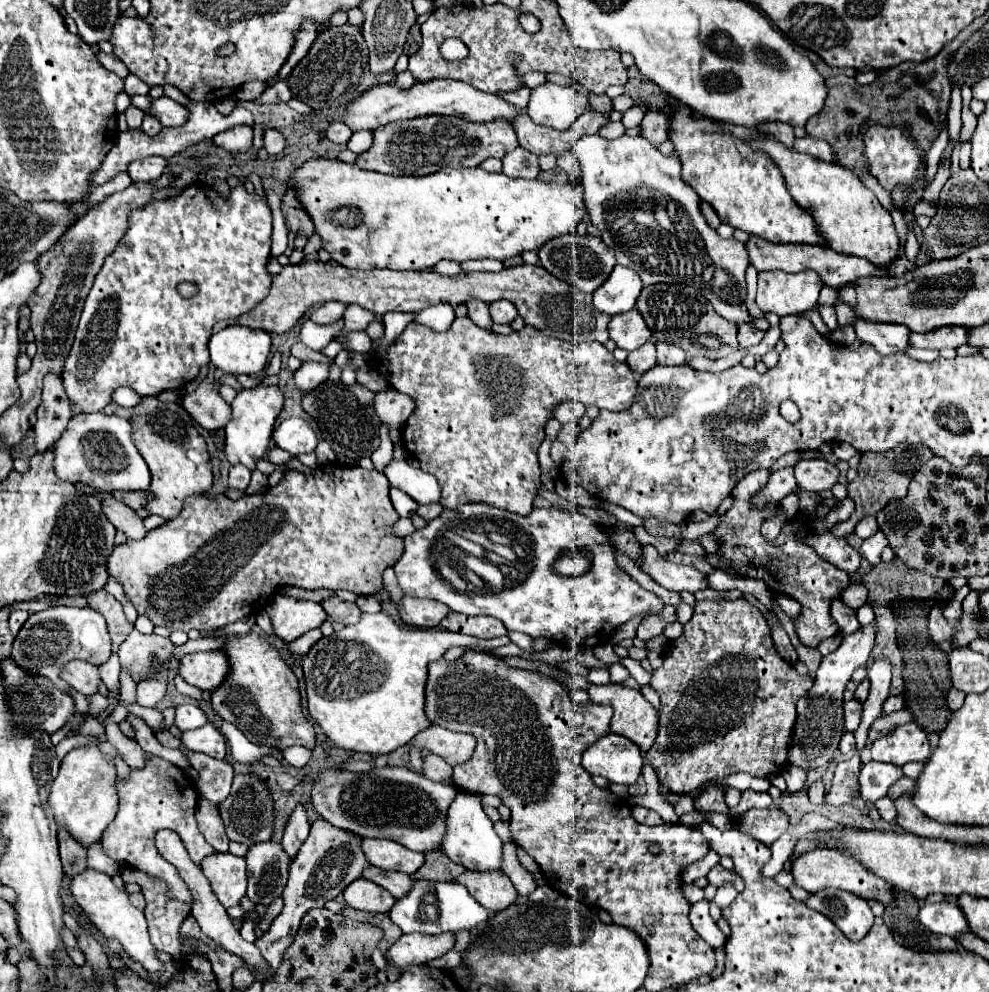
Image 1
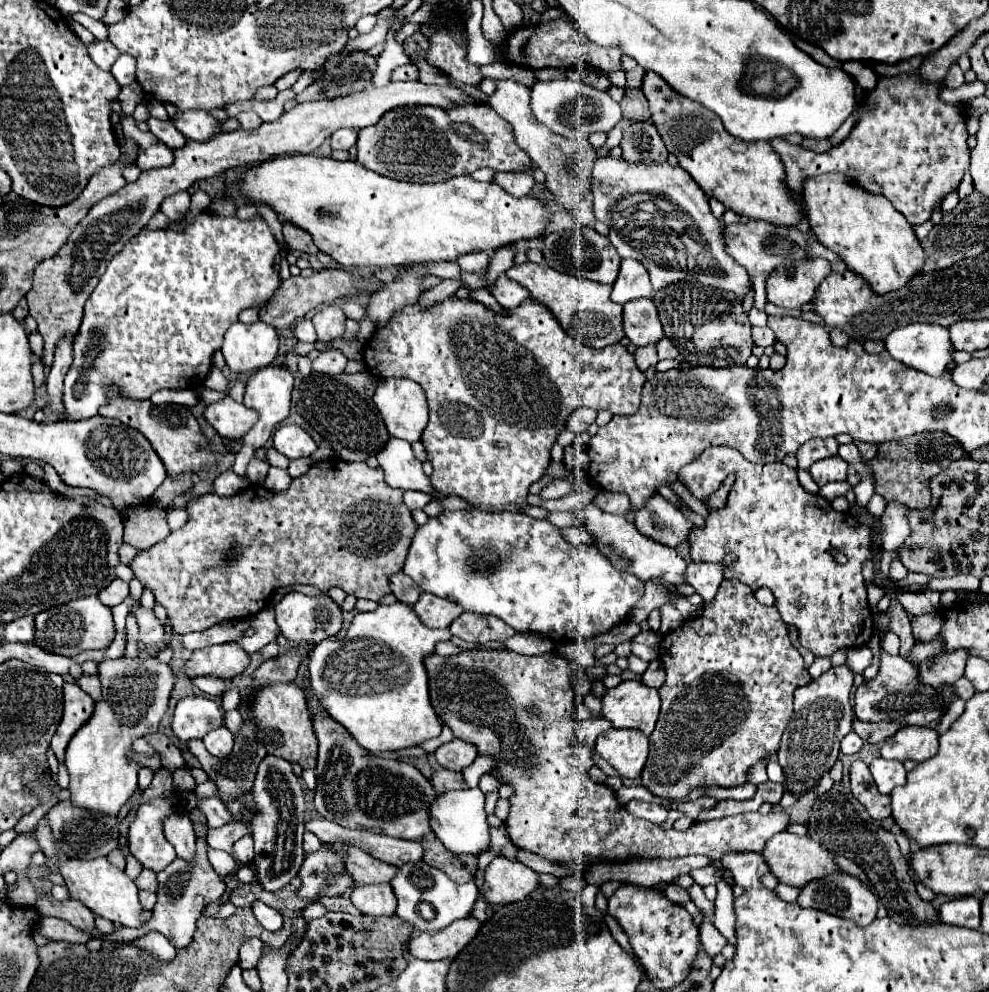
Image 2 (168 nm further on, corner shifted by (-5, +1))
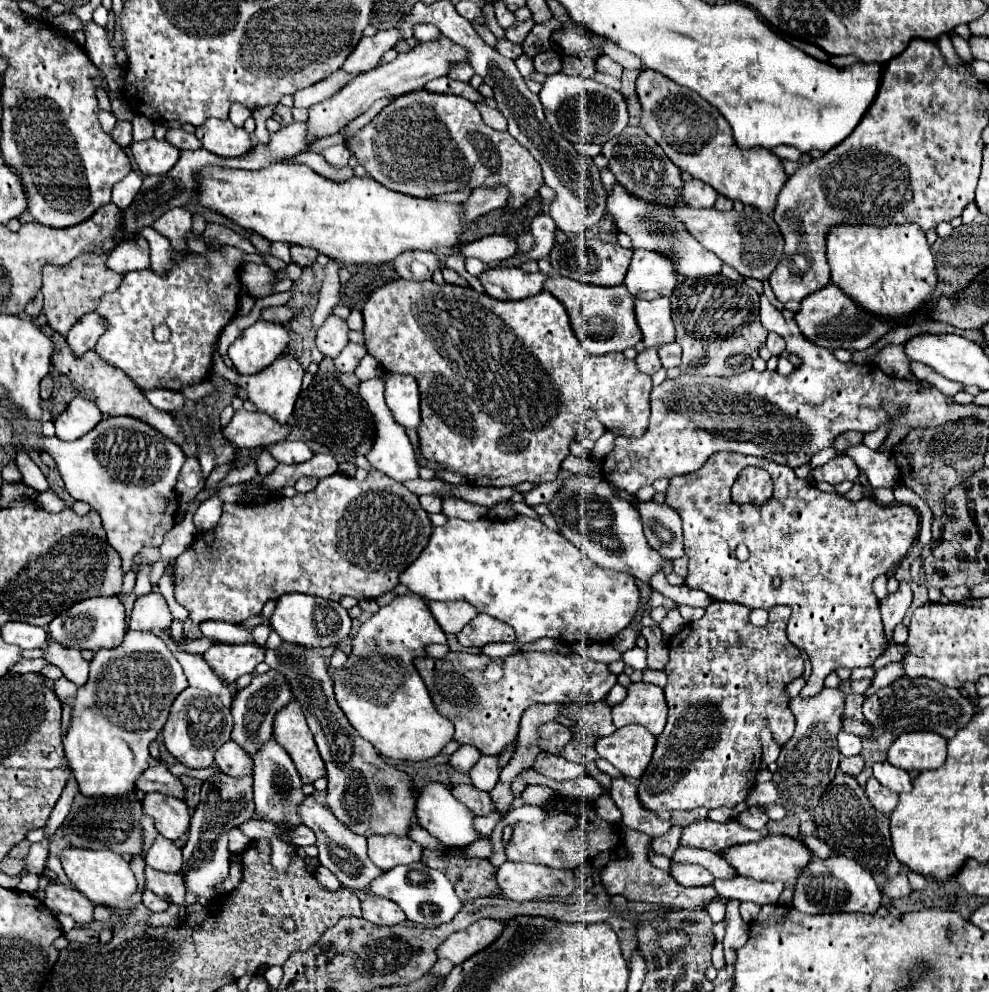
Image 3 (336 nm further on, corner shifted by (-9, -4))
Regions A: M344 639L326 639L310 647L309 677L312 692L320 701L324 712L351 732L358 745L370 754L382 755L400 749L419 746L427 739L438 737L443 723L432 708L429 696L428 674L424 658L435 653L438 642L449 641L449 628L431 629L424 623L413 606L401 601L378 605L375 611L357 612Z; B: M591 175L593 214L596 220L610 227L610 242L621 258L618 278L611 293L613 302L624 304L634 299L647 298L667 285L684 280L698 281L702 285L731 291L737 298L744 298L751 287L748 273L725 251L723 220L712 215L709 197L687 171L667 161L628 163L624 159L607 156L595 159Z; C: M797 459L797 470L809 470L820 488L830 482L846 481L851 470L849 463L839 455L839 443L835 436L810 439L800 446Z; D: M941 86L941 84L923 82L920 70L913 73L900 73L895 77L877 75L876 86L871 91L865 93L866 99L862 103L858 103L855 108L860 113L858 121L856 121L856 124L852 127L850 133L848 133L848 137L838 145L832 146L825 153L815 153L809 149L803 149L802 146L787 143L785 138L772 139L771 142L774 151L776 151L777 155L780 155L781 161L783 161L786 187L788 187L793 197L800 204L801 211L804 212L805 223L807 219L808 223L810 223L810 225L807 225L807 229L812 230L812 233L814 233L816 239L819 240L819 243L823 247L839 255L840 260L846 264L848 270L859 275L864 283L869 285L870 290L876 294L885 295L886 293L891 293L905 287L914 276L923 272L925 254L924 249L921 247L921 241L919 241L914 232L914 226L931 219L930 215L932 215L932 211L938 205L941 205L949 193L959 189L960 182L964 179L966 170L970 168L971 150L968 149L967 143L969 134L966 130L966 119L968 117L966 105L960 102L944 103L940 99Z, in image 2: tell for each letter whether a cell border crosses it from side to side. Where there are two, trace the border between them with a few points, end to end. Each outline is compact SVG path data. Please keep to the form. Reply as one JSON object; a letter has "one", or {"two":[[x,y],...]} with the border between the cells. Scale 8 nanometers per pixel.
{"A":"one","B":{"two":[[621,258],[634,258],[645,268],[649,274],[651,287],[654,292]]},"C":{"two":[[838,454],[819,458],[809,469]]},"D":{"two":[[804,212],[803,183],[817,174],[836,171],[854,185],[886,197],[913,226]]}}

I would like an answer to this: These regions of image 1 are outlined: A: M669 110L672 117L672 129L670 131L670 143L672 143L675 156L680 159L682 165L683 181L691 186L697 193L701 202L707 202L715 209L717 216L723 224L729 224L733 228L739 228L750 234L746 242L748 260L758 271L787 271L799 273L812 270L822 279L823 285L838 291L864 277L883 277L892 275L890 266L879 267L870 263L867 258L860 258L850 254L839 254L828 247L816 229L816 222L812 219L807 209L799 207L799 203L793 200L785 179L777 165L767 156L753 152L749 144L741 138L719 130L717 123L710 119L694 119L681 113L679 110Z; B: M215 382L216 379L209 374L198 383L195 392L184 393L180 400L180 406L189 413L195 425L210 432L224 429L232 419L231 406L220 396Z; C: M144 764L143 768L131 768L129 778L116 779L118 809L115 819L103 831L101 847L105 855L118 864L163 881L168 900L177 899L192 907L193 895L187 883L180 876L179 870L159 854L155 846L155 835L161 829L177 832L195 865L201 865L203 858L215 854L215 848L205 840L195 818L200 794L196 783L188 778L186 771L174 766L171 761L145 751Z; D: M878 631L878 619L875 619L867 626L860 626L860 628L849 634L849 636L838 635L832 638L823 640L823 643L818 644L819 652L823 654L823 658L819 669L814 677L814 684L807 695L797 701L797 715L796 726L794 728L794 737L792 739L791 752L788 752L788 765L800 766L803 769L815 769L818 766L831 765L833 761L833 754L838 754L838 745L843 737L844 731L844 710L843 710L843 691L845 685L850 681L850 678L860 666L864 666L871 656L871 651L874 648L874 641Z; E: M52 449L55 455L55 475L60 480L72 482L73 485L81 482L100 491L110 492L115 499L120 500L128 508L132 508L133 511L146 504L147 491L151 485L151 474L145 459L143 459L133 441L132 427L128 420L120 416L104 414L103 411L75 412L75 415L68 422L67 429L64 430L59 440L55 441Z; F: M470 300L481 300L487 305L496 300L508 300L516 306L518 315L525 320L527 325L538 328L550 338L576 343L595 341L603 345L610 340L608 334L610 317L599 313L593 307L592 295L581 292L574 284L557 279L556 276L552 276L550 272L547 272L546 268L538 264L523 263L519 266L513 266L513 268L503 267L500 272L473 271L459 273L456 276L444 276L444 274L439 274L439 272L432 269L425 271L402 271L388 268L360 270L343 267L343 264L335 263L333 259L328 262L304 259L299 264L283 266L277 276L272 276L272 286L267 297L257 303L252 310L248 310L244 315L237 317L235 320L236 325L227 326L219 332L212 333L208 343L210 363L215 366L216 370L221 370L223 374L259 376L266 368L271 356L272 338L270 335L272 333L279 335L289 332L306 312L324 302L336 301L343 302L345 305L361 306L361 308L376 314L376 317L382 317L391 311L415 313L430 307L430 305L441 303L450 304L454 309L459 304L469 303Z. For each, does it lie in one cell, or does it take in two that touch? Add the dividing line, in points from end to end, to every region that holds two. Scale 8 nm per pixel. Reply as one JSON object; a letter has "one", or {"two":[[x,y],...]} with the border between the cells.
{"A":{"two":[[750,236],[757,235],[772,243],[808,243],[827,246]]},"B":"one","C":"one","D":{"two":[[843,637],[836,648],[823,657]]},"E":{"two":[[111,492],[116,490],[143,490],[146,492]]},"F":{"two":[[236,325],[262,329],[270,334]]}}

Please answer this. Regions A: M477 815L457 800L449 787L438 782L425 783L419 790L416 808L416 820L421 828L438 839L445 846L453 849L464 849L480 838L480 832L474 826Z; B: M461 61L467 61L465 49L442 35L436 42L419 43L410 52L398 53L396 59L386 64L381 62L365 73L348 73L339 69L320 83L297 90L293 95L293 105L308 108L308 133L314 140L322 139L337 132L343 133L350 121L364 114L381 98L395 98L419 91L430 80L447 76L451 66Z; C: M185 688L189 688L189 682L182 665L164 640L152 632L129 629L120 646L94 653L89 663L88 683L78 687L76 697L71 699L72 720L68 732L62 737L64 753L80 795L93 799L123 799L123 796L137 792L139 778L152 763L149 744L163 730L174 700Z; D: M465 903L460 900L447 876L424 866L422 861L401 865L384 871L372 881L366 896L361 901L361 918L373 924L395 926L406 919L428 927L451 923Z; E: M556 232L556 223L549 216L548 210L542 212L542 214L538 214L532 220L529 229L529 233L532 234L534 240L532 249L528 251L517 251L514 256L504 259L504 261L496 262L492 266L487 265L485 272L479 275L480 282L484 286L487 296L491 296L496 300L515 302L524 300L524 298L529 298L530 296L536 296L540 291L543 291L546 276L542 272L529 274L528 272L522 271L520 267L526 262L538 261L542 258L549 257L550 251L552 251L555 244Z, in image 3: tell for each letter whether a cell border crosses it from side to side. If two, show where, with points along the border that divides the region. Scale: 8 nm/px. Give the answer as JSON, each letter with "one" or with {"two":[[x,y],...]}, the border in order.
{"A":"one","B":{"two":[[361,75],[351,79],[330,97],[308,108]]},"C":"one","D":{"two":[[368,891],[391,899],[407,918]]},"E":{"two":[[519,267],[492,267],[485,271]]}}

